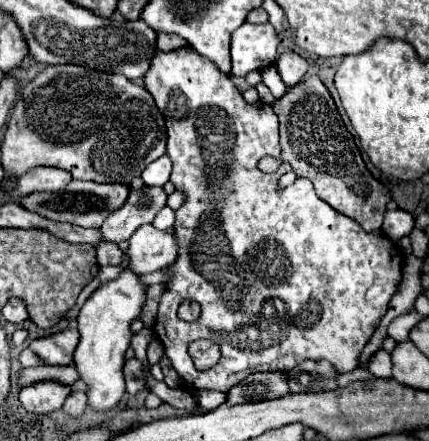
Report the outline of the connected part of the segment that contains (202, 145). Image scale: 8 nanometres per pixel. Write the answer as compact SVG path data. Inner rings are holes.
M191 47L157 51L143 81L165 117L169 135L167 155L173 161L171 181L187 197L185 205L175 213L179 241L179 255L171 265L175 275L165 283L167 291L161 297L159 315L153 325L183 387L187 383L191 391L227 391L249 373L287 371L305 359L327 359L335 365L337 373L353 371L401 281L401 249L385 235L379 235L379 231L367 233L357 221L331 209L315 195L309 181L295 181L279 193L277 181L283 173L291 171L291 165L283 163L277 173L263 173L257 167L261 157L281 155L279 121L271 105L261 101L249 105L231 77L221 73L213 61L199 57ZM187 297L201 305L201 315L193 323L177 317L177 307ZM195 339L219 343L219 365L209 371L195 369L187 355L187 347Z

